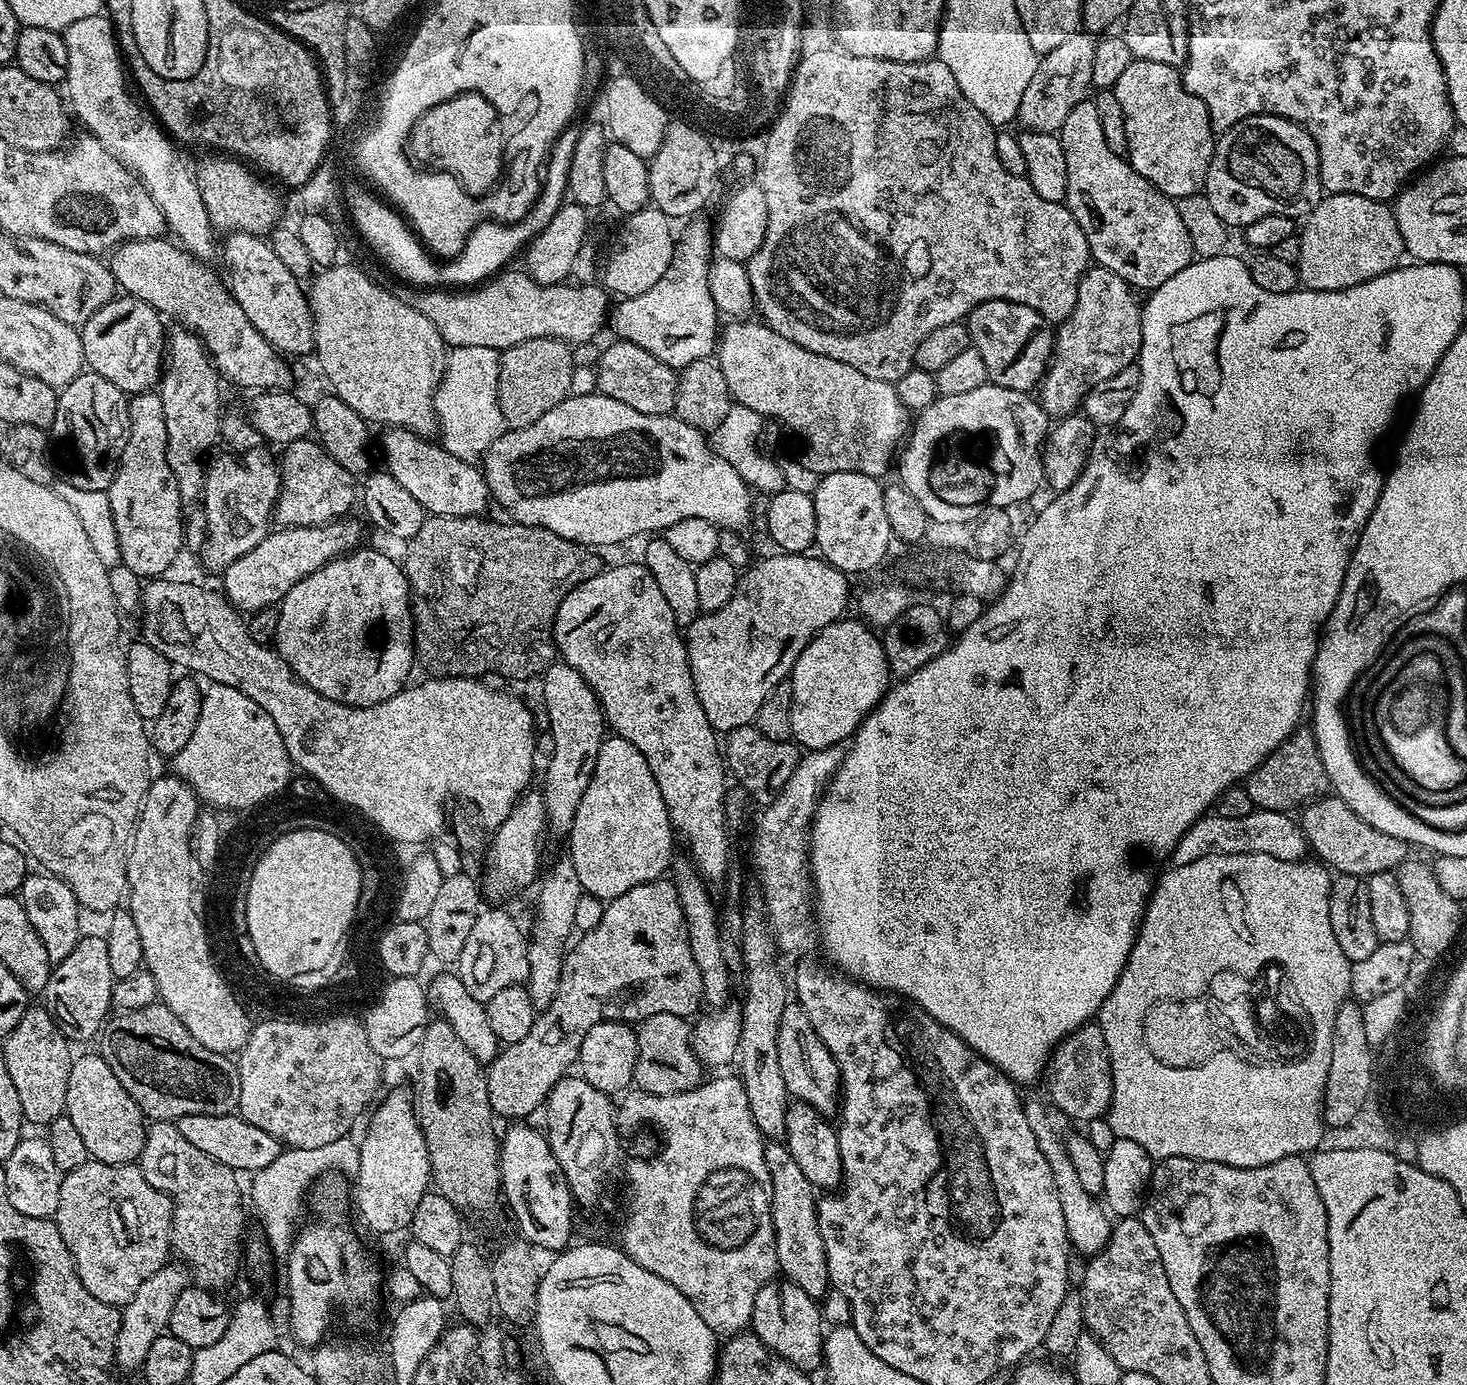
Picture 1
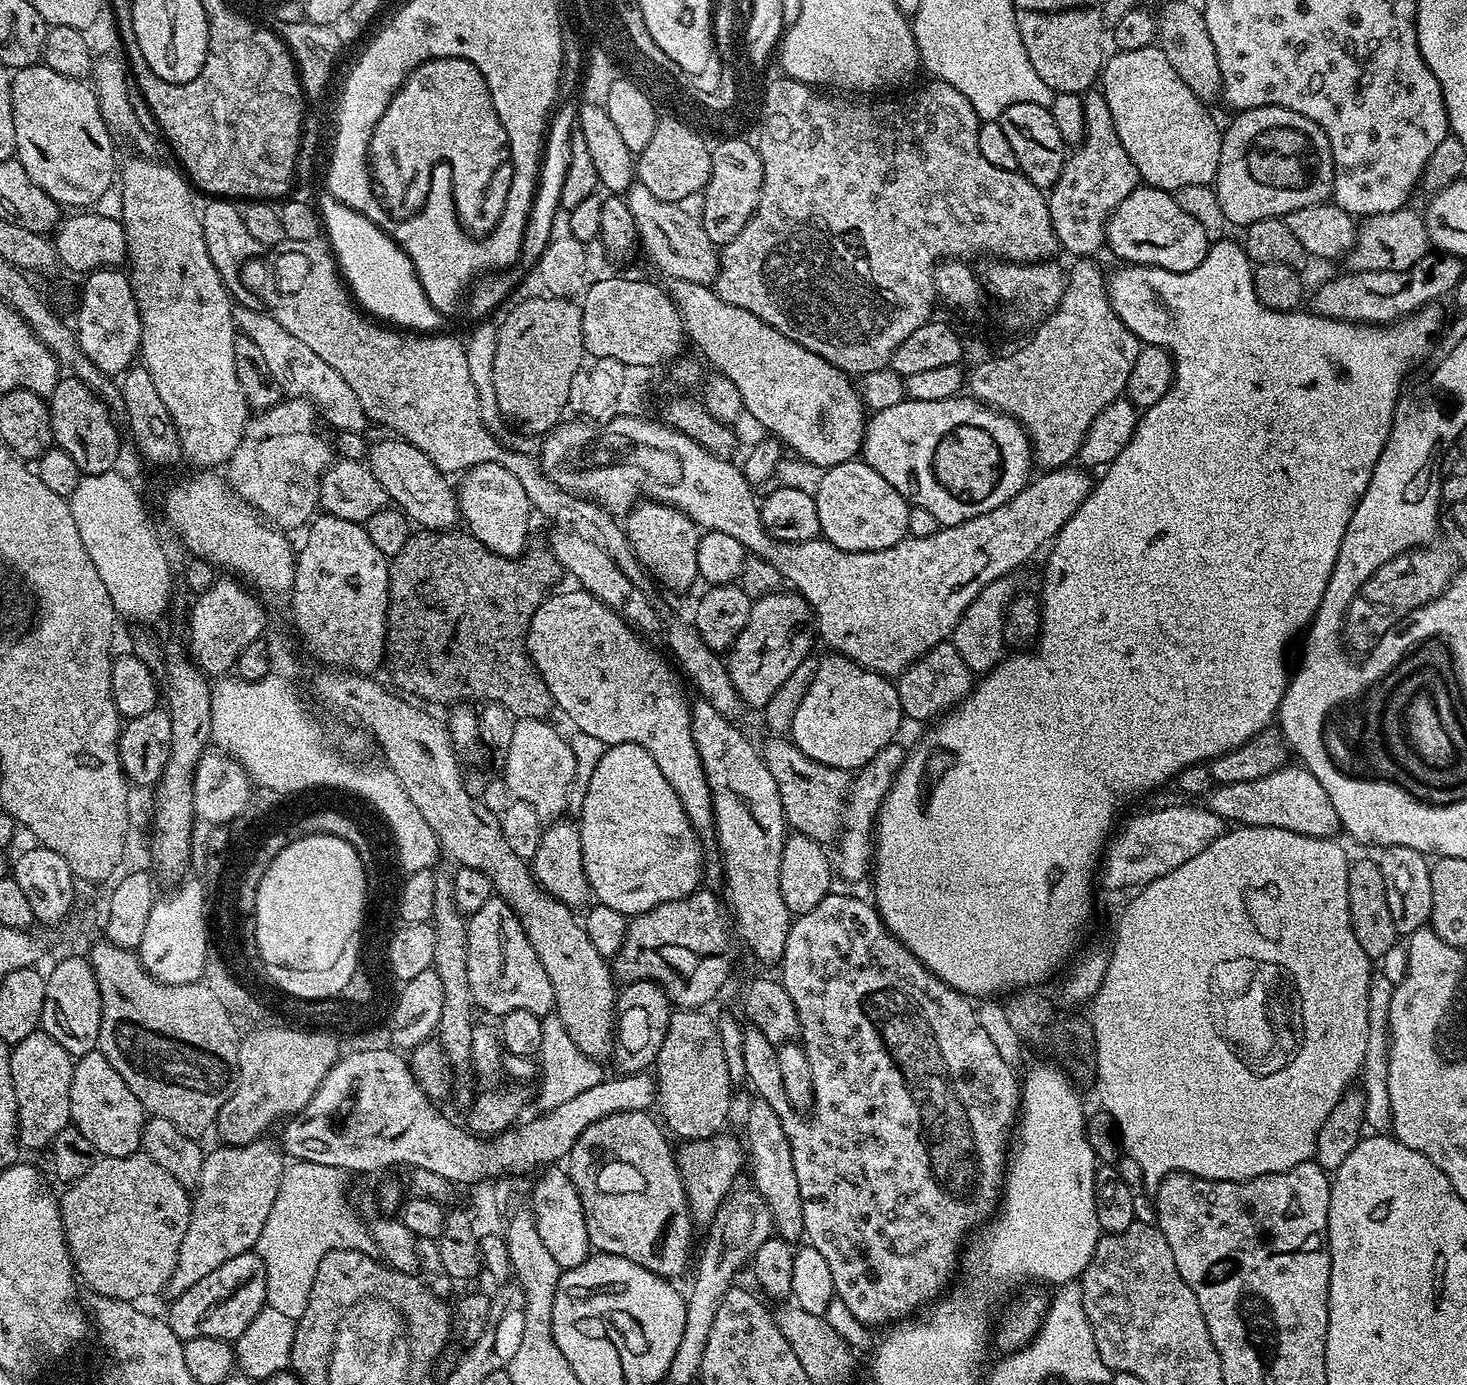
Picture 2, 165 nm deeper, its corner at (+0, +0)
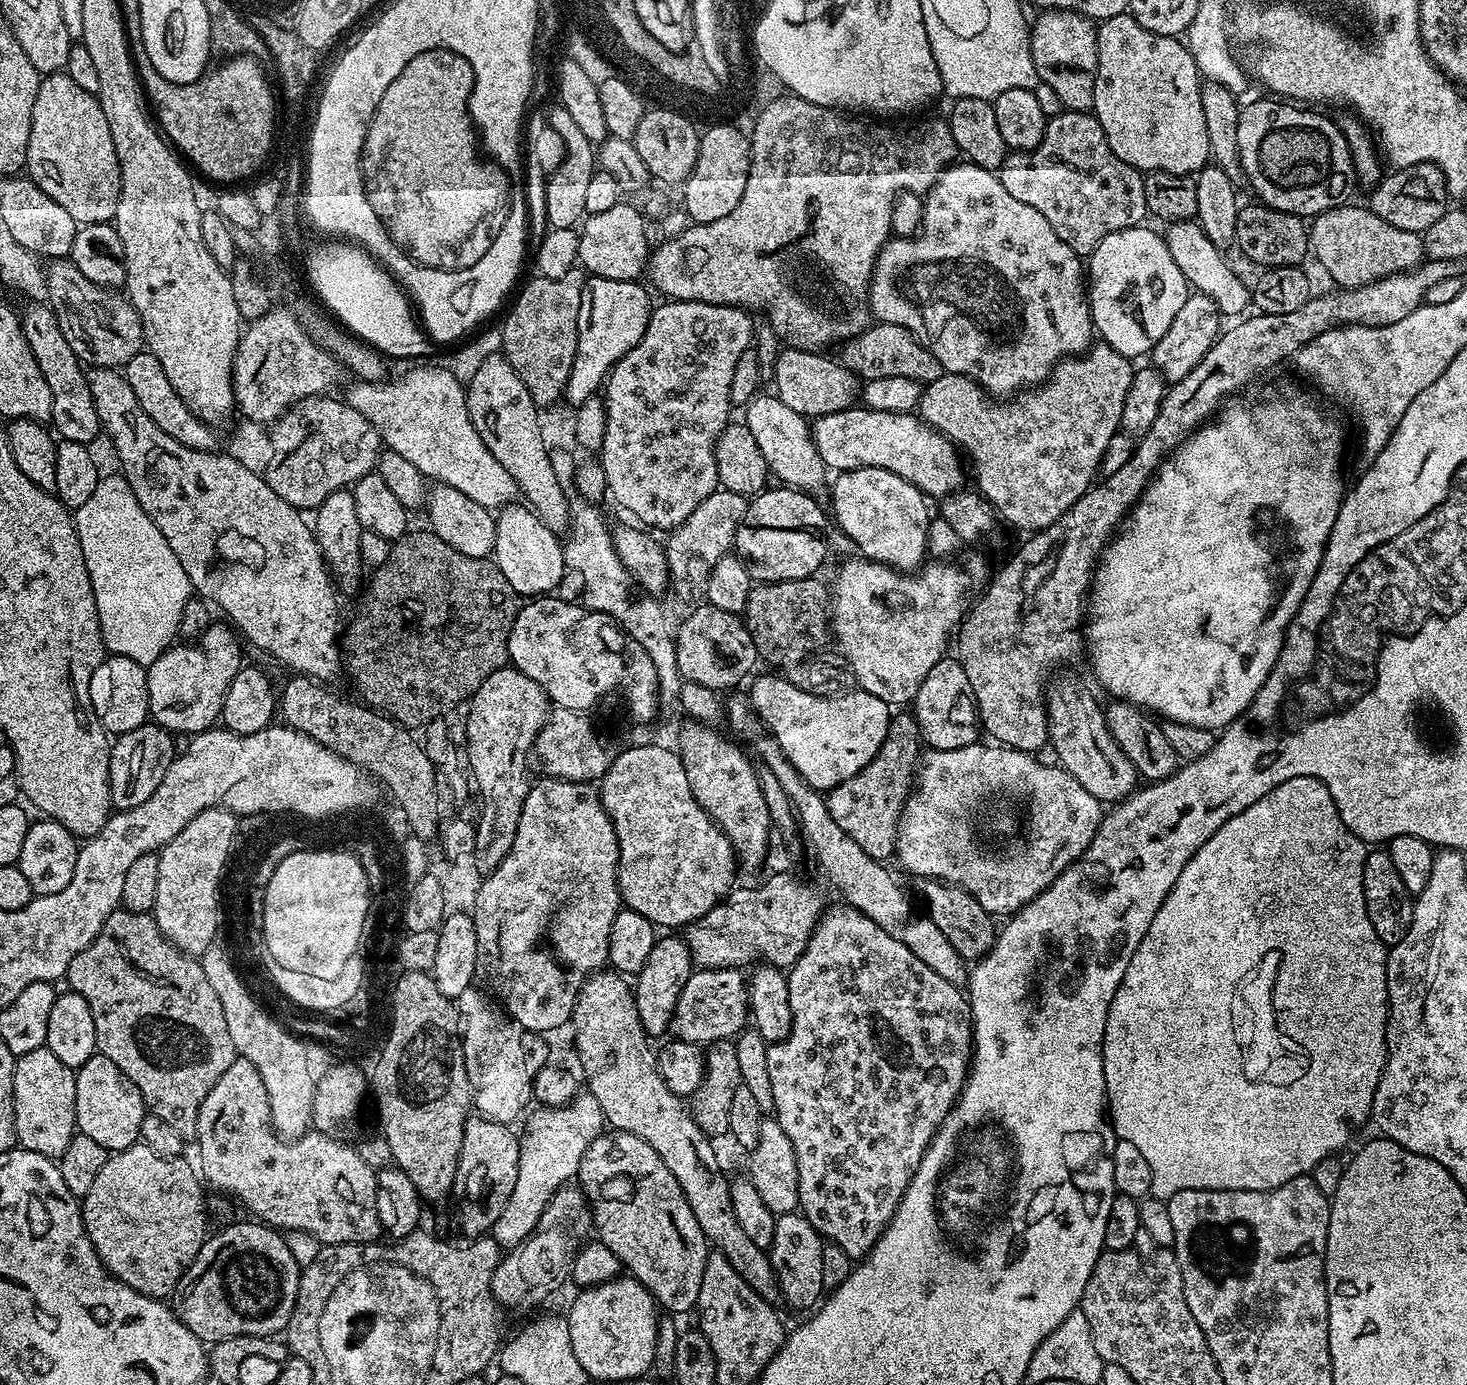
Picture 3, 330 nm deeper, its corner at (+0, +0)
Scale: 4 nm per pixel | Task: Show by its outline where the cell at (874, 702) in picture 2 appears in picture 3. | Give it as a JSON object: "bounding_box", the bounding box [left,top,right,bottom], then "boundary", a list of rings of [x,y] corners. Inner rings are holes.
{"bounding_box":[750,676,890,794],"boundary":[[[758,676],[751,681],[750,703],[755,715],[766,729],[767,735],[777,740],[790,765],[798,770],[798,774],[809,786],[821,794],[846,782],[846,778],[854,778],[854,774],[861,772],[872,761],[874,754],[878,754],[882,742],[888,737],[890,705],[882,702],[882,698],[874,698],[874,694],[845,690],[839,696],[815,696],[784,682],[780,688],[780,704],[772,704],[772,680],[768,676]]]}

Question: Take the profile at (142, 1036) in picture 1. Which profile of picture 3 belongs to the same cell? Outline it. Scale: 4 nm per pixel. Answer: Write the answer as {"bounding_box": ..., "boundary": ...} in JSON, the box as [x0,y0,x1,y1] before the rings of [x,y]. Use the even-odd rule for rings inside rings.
{"bounding_box":[66,910,238,1142],"boundary":[[[117,910],[110,914],[110,918],[106,918],[106,922],[100,933],[94,938],[94,942],[90,942],[90,946],[86,946],[86,950],[78,953],[74,962],[70,962],[66,983],[71,991],[82,994],[82,998],[86,998],[86,1006],[90,1006],[90,1014],[94,1014],[97,1053],[110,1058],[110,1062],[114,1062],[114,1066],[118,1066],[118,1070],[122,1070],[122,1074],[126,1074],[126,1078],[130,1078],[130,1082],[134,1082],[134,1086],[138,1086],[138,1094],[142,1094],[145,1109],[151,1115],[162,1118],[162,1122],[169,1124],[173,1130],[178,1130],[178,1134],[185,1142],[195,1141],[198,1110],[202,1106],[202,1098],[206,1098],[206,1094],[210,1094],[210,1090],[214,1090],[214,1082],[218,1082],[218,1078],[222,1078],[222,1074],[226,1074],[226,1070],[230,1070],[230,1066],[238,1058],[236,1047],[230,1038],[230,1030],[226,1030],[226,1014],[222,1014],[222,1002],[218,1002],[218,990],[214,990],[214,986],[210,986],[199,959],[189,956],[180,948],[175,948],[164,937],[162,930],[158,930],[155,918],[149,913]]]}

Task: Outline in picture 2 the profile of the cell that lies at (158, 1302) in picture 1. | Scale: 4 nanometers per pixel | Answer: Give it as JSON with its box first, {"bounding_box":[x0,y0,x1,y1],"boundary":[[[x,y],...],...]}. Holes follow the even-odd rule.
{"bounding_box":[166,1138,286,1298],"boundary":[[[268,1138],[243,1146],[219,1147],[205,1155],[202,1174],[194,1185],[190,1222],[178,1250],[174,1274],[168,1279],[166,1289],[167,1295],[172,1298],[190,1290],[190,1286],[206,1278],[206,1274],[218,1270],[222,1262],[230,1262],[230,1258],[238,1258],[238,1254],[255,1249],[282,1183],[286,1156]]]}

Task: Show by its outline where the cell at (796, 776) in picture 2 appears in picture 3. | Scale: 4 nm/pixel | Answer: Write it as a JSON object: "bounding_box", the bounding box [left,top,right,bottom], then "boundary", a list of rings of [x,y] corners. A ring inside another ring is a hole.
{"bounding_box":[826,710,922,862],"boundary":[[[900,710],[891,717],[888,737],[882,742],[878,754],[854,778],[846,778],[834,786],[826,796],[829,814],[870,856],[884,862],[896,851],[896,827],[904,813],[904,802],[914,784],[914,773],[922,755],[920,727],[911,711]]]}

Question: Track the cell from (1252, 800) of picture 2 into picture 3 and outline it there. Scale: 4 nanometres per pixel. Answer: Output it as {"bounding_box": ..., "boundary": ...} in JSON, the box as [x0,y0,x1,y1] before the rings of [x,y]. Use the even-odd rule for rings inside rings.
{"bounding_box":[1045,680,1140,804],"boundary":[[[1068,680],[1058,683],[1047,691],[1045,704],[1048,710],[1048,737],[1050,748],[1056,752],[1055,759],[1068,773],[1073,774],[1078,782],[1101,804],[1117,804],[1136,790],[1140,775],[1133,763],[1126,758],[1121,748],[1114,742],[1105,720],[1103,707],[1099,705],[1093,694],[1078,683]]]}

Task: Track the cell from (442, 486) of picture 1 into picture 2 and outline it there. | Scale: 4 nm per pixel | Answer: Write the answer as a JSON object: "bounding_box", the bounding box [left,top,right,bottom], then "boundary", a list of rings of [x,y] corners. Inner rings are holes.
{"bounding_box":[456,462,534,556],"boundary":[[[486,462],[468,469],[459,480],[456,501],[460,503],[463,523],[468,523],[466,528],[472,537],[499,556],[523,556],[529,547],[528,523],[534,519],[531,502],[527,500],[526,490],[523,489],[524,483],[509,469],[494,462]]]}

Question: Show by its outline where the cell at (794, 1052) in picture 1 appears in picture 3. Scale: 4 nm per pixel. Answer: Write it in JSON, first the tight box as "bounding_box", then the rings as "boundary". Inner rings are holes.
{"bounding_box":[670,968,749,1046],"boundary":[[[700,968],[693,971],[678,998],[672,1012],[670,1032],[677,1040],[711,1046],[743,1032],[749,1020],[745,973],[739,968]]]}

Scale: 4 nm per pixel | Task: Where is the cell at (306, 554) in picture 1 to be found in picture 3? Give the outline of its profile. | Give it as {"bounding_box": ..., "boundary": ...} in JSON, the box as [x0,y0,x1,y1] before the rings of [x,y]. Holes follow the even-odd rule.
{"bounding_box":[147,622,242,734],"boundary":[[[213,622],[194,642],[177,643],[147,665],[148,715],[151,723],[173,734],[195,734],[205,732],[221,719],[226,690],[230,690],[234,674],[238,674],[242,667],[241,641],[237,633],[227,623],[224,624]]]}

